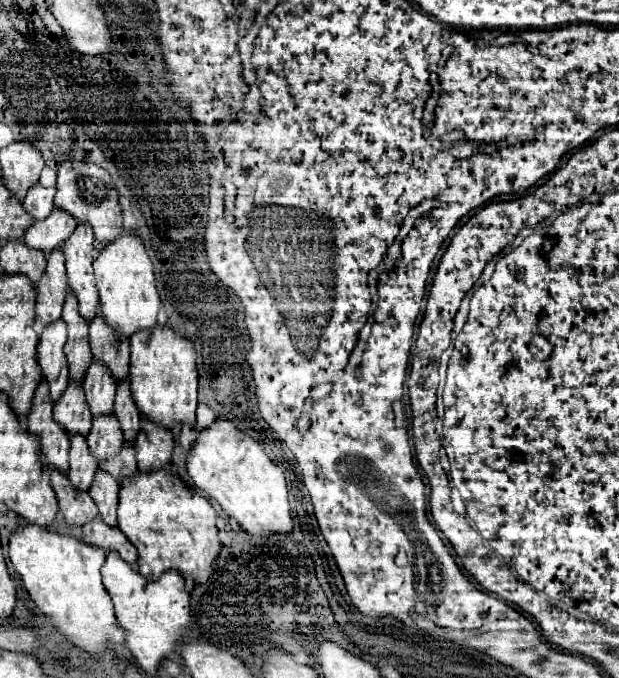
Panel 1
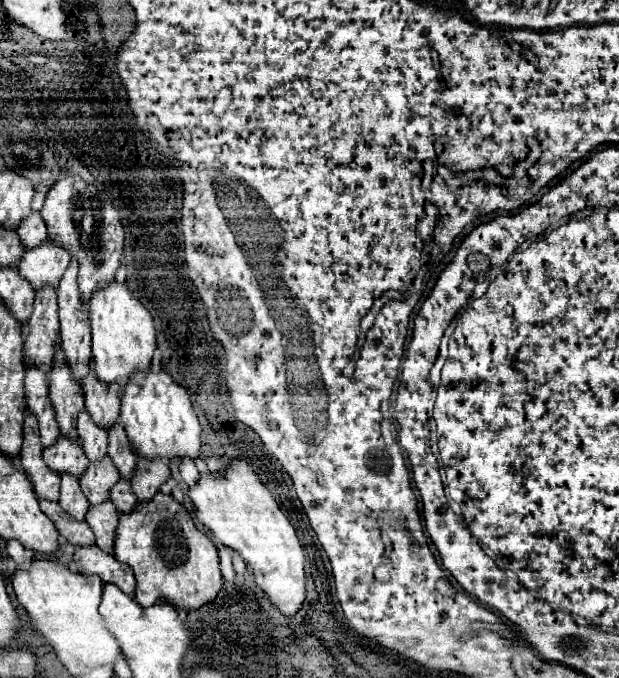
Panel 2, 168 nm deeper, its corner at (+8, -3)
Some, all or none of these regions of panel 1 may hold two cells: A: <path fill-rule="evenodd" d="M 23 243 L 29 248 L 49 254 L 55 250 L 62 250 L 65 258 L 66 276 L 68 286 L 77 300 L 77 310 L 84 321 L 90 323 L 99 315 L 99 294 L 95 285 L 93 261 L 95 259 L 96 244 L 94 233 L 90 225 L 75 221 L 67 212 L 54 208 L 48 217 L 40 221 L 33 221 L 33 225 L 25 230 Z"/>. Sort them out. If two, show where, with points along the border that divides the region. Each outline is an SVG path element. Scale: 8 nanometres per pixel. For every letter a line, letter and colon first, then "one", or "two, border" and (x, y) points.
A: two, border (79, 224), (60, 247), (61, 249)

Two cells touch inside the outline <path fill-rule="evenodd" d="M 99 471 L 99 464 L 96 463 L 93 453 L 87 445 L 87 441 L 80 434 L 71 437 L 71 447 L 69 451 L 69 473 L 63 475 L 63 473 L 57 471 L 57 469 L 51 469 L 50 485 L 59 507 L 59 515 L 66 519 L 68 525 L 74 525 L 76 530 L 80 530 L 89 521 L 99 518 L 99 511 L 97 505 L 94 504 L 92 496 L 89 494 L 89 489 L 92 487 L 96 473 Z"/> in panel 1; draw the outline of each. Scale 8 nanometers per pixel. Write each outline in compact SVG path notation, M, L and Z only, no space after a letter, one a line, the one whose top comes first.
M80 434L72 436L69 451L69 473L67 473L72 486L81 492L89 492L98 471L99 464L96 463L93 453L90 452L86 439Z
M51 469L50 485L59 507L59 515L66 519L68 525L74 525L76 530L80 530L89 521L99 518L97 505L89 492L81 492L72 486L67 475Z

